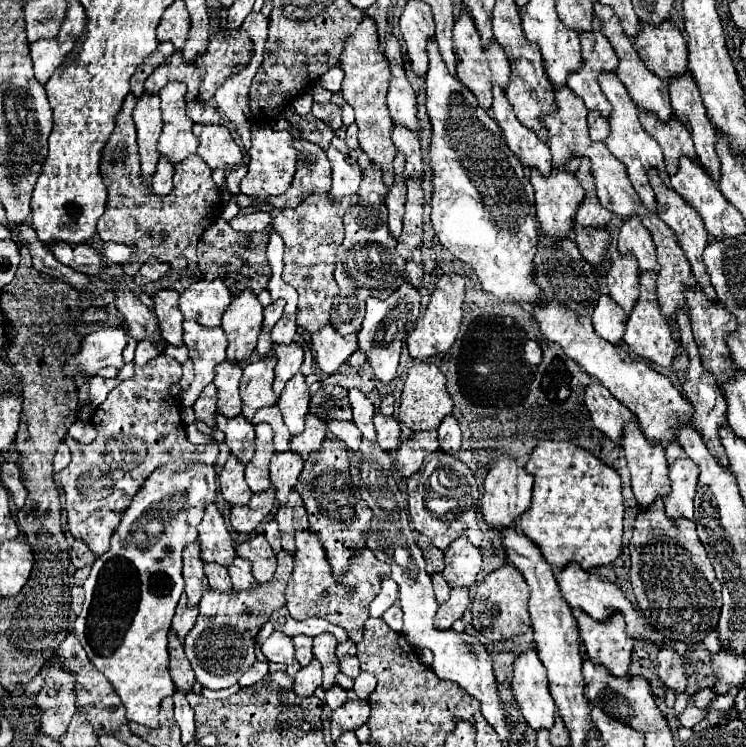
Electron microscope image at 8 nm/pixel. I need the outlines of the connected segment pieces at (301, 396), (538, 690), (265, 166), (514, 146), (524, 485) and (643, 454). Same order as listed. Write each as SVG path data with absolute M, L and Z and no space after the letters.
M297 372L281 392L277 406L283 414L283 422L289 428L291 436L303 432L303 422L309 412L309 386L305 384L305 376Z
M529 648L515 658L513 696L519 702L523 718L533 730L553 726L557 710L547 686L547 674L535 648Z
M253 124L249 170L239 184L241 194L261 198L261 200L267 196L279 196L291 186L295 170L297 170L297 150L293 148L293 134L289 130L275 132L269 124Z
M493 84L493 106L491 108L493 108L493 118L501 126L509 148L519 156L523 166L535 166L537 170L541 170L541 174L549 174L553 164L551 164L551 152L549 152L547 142L543 142L537 134L533 134L531 128L525 128L517 120L499 84Z
M501 454L487 478L485 478L485 486L483 486L483 498L481 498L481 512L483 512L483 518L485 522L499 530L499 528L505 528L505 526L511 526L519 514L523 514L523 510L529 508L531 504L531 488L533 488L533 474L529 474L523 466L517 466L517 460L509 454Z
M635 422L623 428L623 450L631 472L631 488L641 508L647 508L657 496L669 492L665 446L651 442Z

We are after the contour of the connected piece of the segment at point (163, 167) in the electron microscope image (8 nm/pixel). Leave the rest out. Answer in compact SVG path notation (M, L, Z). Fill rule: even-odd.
M161 158L159 166L157 166L157 172L151 178L153 194L167 196L171 192L171 188L173 188L171 180L173 180L173 166L171 166L171 162L167 162L167 158Z

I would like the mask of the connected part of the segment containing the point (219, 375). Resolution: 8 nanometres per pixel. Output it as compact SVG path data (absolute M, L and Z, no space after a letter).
M223 362L217 366L215 370L215 386L217 386L217 394L219 394L219 402L217 402L217 412L227 416L227 418L235 418L241 414L241 396L239 396L239 382L241 382L241 368L239 366L231 366L231 362Z

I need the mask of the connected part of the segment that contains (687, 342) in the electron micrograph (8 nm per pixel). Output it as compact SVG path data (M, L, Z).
M677 310L675 312L675 318L677 318L677 328L679 328L679 334L681 334L681 346L683 350L687 352L687 358L689 358L689 366L685 370L685 382L681 386L683 390L683 396L689 400L689 404L693 406L693 426L695 430L703 436L703 442L705 446L709 448L711 454L715 454L719 458L719 462L723 462L727 466L727 458L723 458L723 446L719 446L719 436L717 436L717 428L719 428L719 422L725 422L725 412L727 412L727 402L723 398L723 392L721 388L717 386L717 380L715 376L703 368L703 360L699 356L699 350L695 346L695 340L693 340L693 334L691 334L691 326L689 326L689 316L685 310Z

